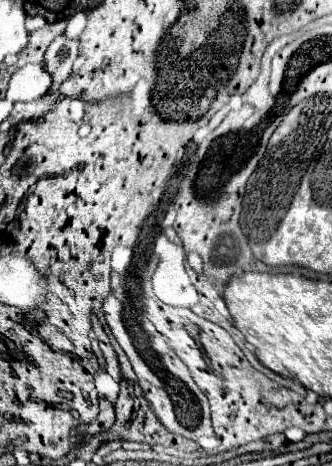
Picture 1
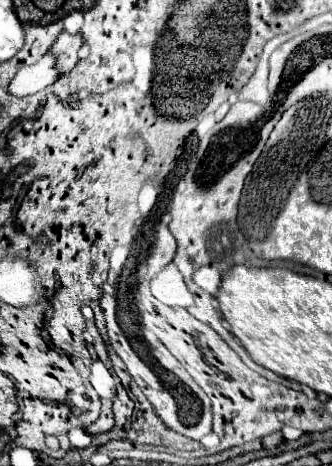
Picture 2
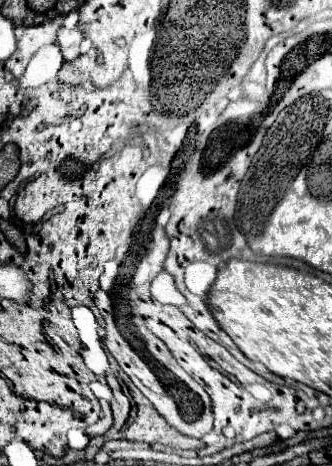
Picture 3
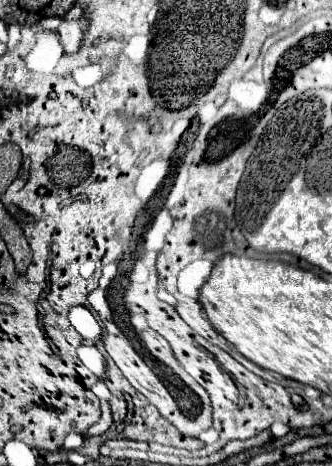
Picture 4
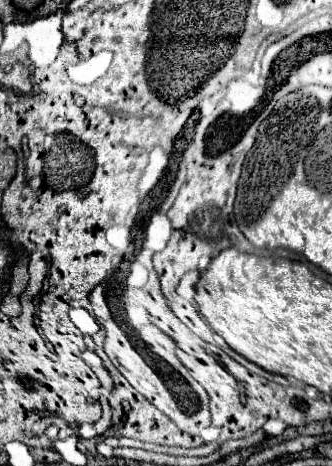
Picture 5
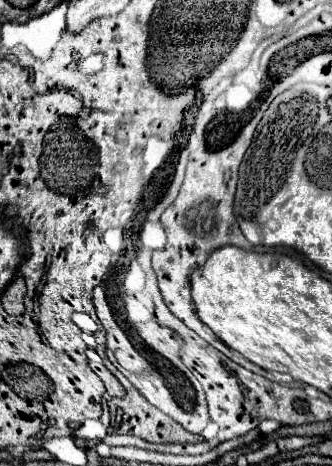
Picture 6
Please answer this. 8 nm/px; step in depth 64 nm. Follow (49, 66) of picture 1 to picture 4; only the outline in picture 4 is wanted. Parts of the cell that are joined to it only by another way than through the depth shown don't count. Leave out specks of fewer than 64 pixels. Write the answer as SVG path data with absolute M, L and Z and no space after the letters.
M62 20L60 28L58 28L58 34L60 34L60 44L64 46L66 54L74 54L78 48L80 48L80 42L82 42L82 28L80 28L80 20Z

